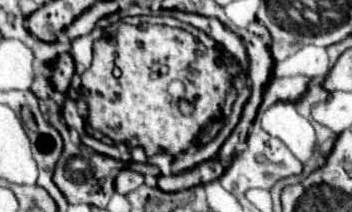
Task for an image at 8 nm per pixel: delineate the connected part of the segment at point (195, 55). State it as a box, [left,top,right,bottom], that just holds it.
[82,24,232,157]

